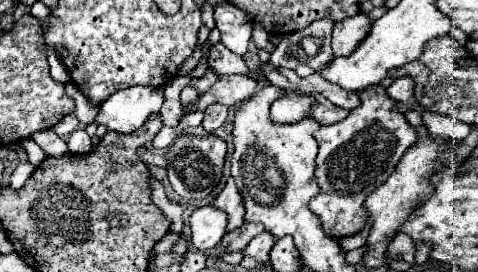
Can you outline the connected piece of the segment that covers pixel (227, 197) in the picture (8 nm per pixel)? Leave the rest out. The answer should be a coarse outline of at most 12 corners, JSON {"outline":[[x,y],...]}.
{"outline":[[232,178],[212,206],[228,212],[228,230],[244,224],[244,202]]}

